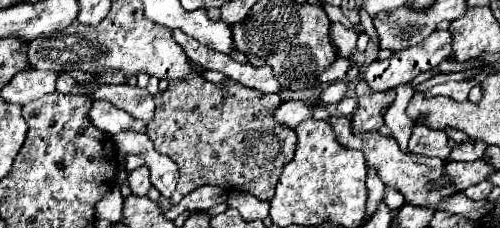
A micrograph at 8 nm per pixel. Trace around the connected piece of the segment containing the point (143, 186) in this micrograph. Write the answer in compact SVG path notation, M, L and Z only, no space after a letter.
M138 167L134 171L128 173L128 187L132 191L132 195L138 195L138 197L144 197L148 193L148 189L152 187L150 185L150 173L146 167Z

